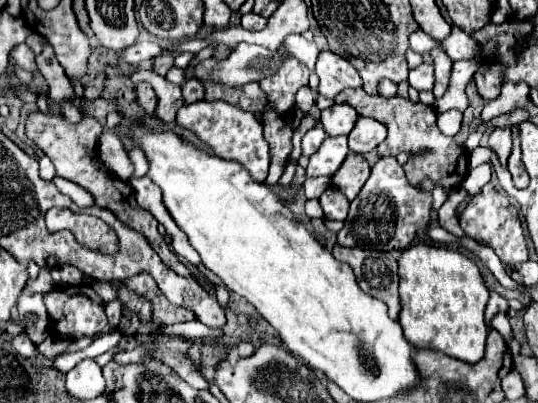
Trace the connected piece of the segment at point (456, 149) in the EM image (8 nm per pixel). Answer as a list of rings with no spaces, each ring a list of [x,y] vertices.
[[[361,87],[357,89],[345,89],[335,97],[335,103],[347,103],[351,105],[359,115],[365,117],[373,117],[377,121],[381,121],[387,129],[389,129],[389,137],[377,147],[379,157],[385,155],[397,155],[401,151],[419,151],[419,149],[429,149],[429,153],[419,155],[419,157],[411,157],[405,165],[405,173],[409,183],[413,185],[421,185],[421,181],[425,177],[429,177],[433,183],[441,183],[445,187],[445,191],[459,187],[467,175],[467,167],[469,167],[469,153],[459,147],[453,137],[447,137],[439,131],[437,127],[437,113],[433,107],[427,107],[423,103],[411,103],[409,99],[403,97],[371,97],[367,95]]]

